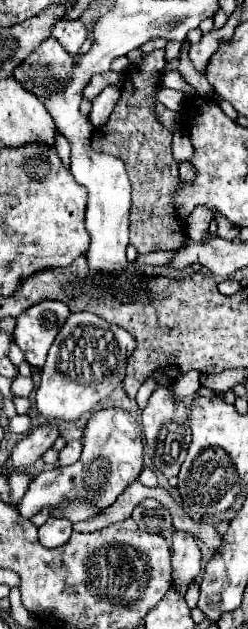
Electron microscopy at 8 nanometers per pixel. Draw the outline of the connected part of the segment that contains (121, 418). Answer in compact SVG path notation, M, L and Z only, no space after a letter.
M101 408L91 414L83 430L83 452L81 458L65 468L53 468L41 472L27 488L21 504L17 506L23 520L31 520L35 512L45 506L55 508L61 500L87 498L99 508L111 506L117 496L127 488L127 480L121 476L119 468L129 468L129 482L133 482L143 468L143 442L137 420L123 408Z

